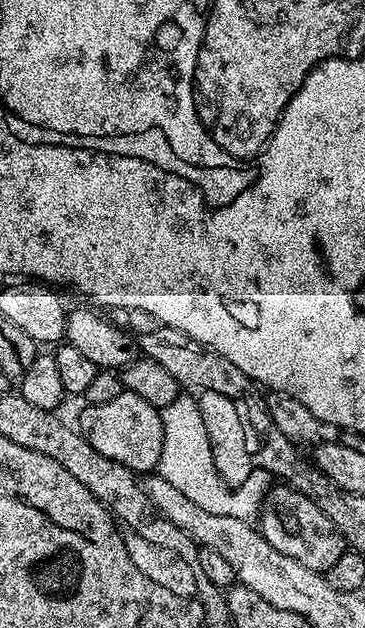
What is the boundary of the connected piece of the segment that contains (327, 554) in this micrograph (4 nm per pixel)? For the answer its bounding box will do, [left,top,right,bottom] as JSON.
[260,485,348,573]

